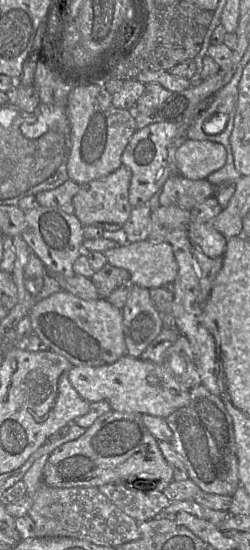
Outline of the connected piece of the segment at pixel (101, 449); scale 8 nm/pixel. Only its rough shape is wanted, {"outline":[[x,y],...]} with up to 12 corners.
{"outline":[[114,410],[49,455],[55,488],[163,492],[174,472],[142,415]]}

